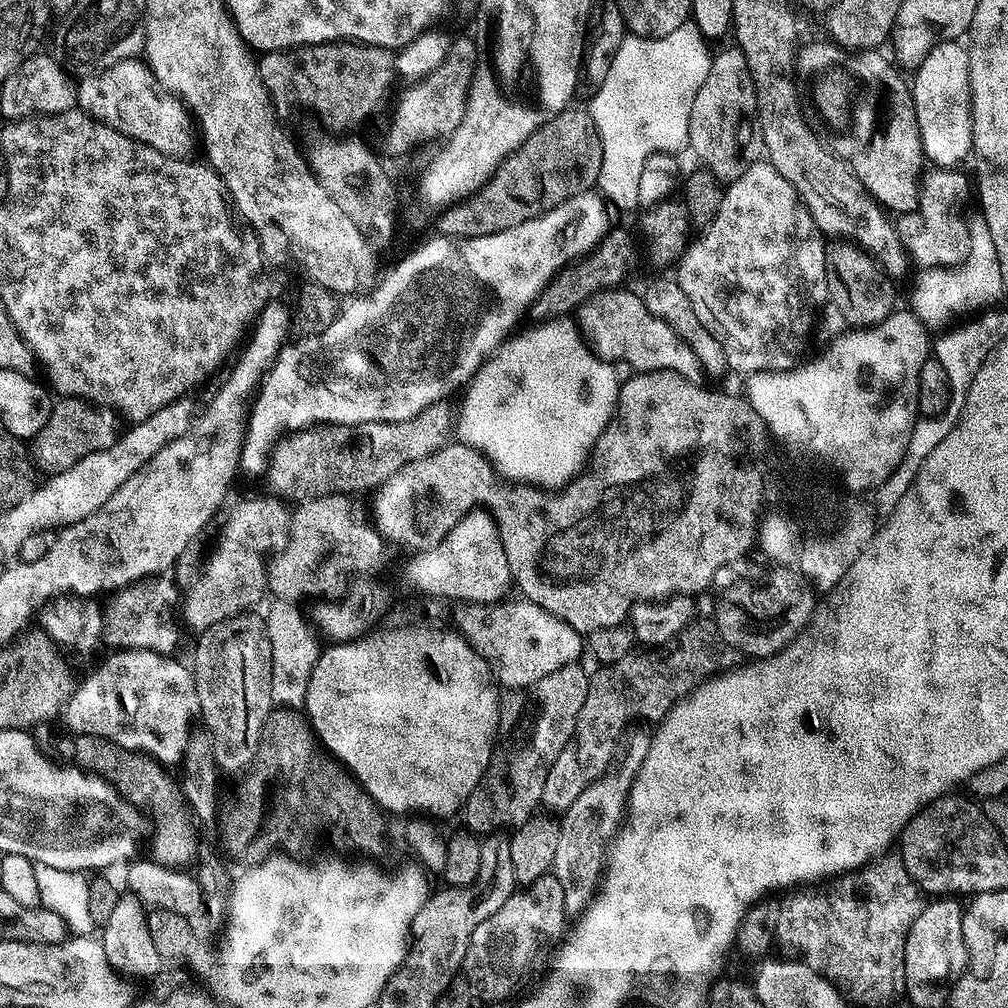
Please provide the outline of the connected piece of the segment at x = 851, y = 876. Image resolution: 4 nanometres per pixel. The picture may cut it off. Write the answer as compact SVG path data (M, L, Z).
M868 862L859 870L841 875L833 883L837 884L825 896L819 896L816 892L804 892L808 890L796 890L788 894L793 896L779 901L775 943L778 948L780 944L784 951L781 953L792 958L801 956L811 971L832 981L851 1003L853 1000L856 1004L880 1004L891 998L895 988L897 991L904 958L904 940L922 907L920 887L912 881L904 864L876 863L880 862Z

